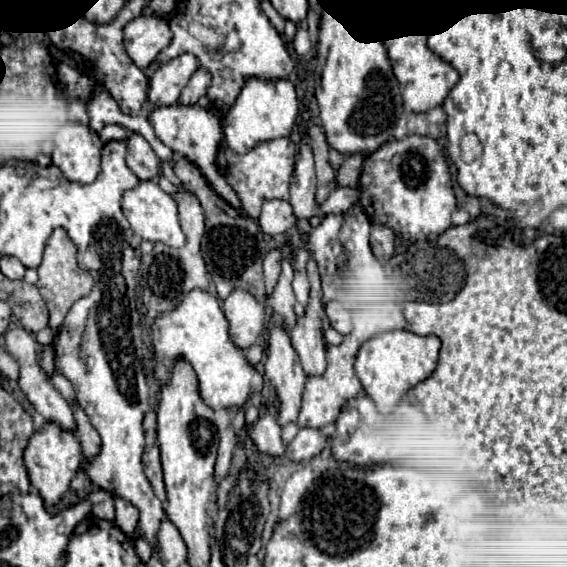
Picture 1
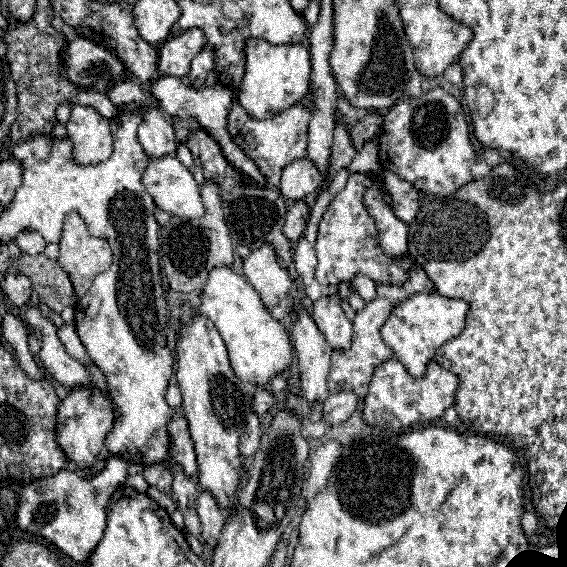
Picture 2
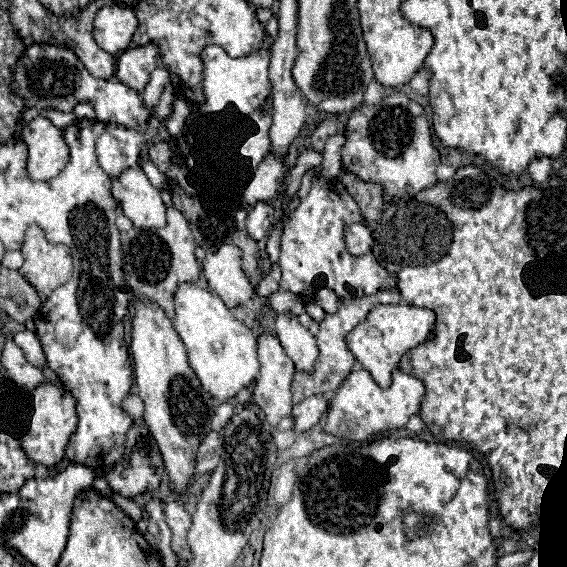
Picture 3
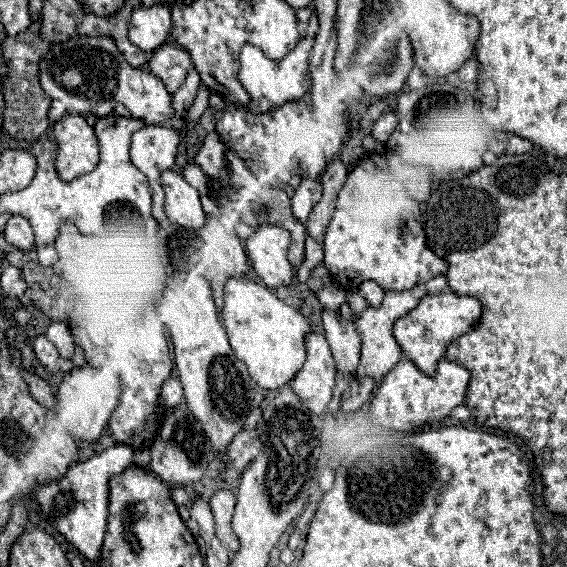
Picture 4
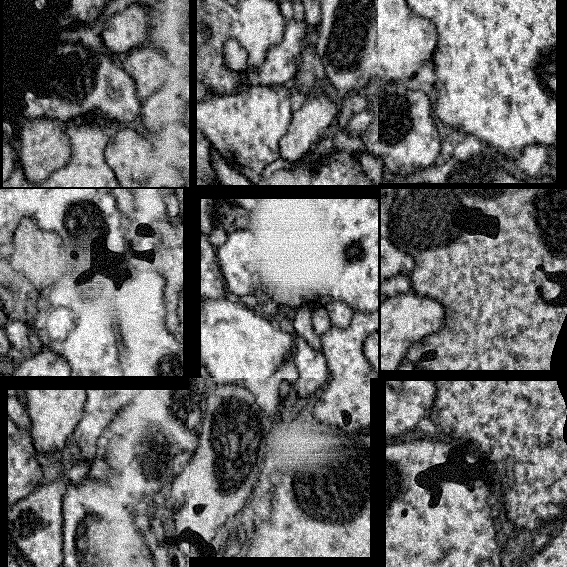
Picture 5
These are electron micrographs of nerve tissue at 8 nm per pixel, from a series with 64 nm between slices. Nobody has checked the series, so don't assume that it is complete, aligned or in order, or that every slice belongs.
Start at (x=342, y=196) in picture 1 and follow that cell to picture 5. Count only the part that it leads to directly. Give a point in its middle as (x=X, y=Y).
(x=360, y=123)

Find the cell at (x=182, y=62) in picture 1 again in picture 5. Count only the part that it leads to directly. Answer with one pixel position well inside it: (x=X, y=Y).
(x=146, y=65)

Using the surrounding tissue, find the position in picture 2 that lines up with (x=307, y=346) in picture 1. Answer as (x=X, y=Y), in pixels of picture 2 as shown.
(x=331, y=311)

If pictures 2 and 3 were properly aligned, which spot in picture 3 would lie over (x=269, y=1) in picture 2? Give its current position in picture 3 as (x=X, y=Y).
(x=229, y=10)

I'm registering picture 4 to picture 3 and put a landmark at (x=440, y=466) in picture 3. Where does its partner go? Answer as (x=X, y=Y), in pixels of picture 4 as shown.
(x=482, y=454)

